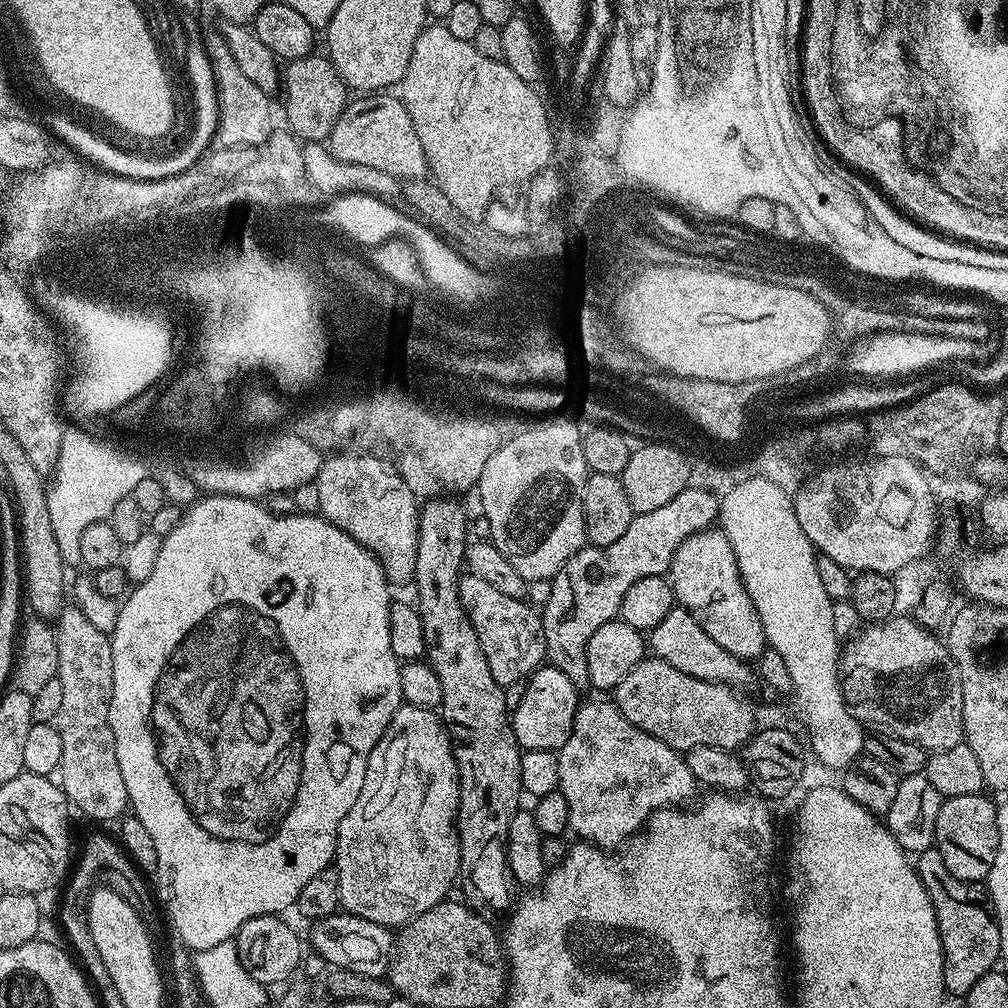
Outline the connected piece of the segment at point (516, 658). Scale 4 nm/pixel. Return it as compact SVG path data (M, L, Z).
M471 574L461 575L458 582L458 598L470 618L470 626L474 626L474 634L478 634L478 642L482 642L482 654L486 654L490 674L494 674L494 682L498 682L501 688L505 689L511 683L527 681L528 677L545 663L544 621L541 613L529 604L527 599L510 598L510 594L502 594L502 590L490 586L490 582Z

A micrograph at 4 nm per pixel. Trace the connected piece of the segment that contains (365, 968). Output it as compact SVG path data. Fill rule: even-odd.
M340 910L337 911L335 916L327 916L315 921L311 928L312 948L326 963L332 964L328 966L333 969L350 970L354 974L366 974L370 978L387 977L388 966L392 963L394 955L394 932L389 925L370 922L370 918L358 918L357 916L351 916L349 912Z

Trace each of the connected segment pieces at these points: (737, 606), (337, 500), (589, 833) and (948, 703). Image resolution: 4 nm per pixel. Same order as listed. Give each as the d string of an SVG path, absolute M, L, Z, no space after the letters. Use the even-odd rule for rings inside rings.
M711 527L704 532L687 536L672 556L670 579L675 603L688 609L698 626L702 626L702 630L706 630L706 634L710 634L710 638L714 638L714 642L722 646L722 650L730 650L734 658L745 662L759 661L762 650L766 647L762 618L758 618L758 610L742 582L738 562L734 558L734 546L730 546L730 538L726 538L723 530Z
M332 454L323 461L314 479L320 499L319 515L357 540L384 567L393 585L413 579L418 554L420 510L418 498L403 478L376 457L357 454Z
M600 699L604 700L592 700L589 704L587 701L576 709L570 738L566 738L558 750L558 791L566 798L570 810L569 829L573 833L576 831L581 841L595 844L601 850L613 850L637 835L658 809L687 805L687 800L698 791L698 785L681 753L666 746L666 742L638 730L638 726L634 726L611 699Z
M904 614L865 628L857 631L839 653L840 689L854 718L914 742L929 753L950 750L961 743L962 682L947 643Z

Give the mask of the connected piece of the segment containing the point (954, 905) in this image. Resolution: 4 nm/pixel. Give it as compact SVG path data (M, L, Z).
M935 846L919 853L914 867L936 911L944 955L944 991L949 997L963 998L982 974L997 967L1000 958L1000 927L989 907L990 897L979 883L954 878Z

